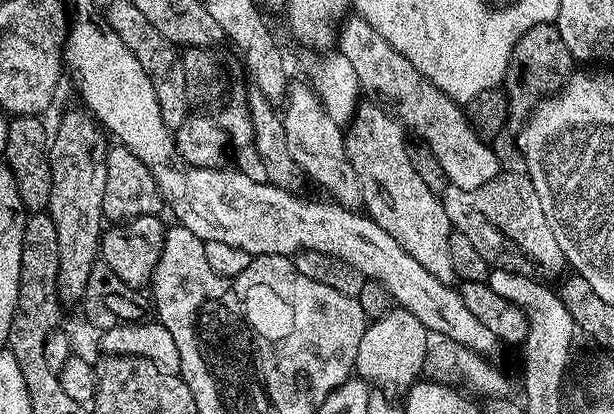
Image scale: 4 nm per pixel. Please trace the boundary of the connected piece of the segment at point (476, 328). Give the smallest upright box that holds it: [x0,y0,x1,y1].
[178,166,500,354]

